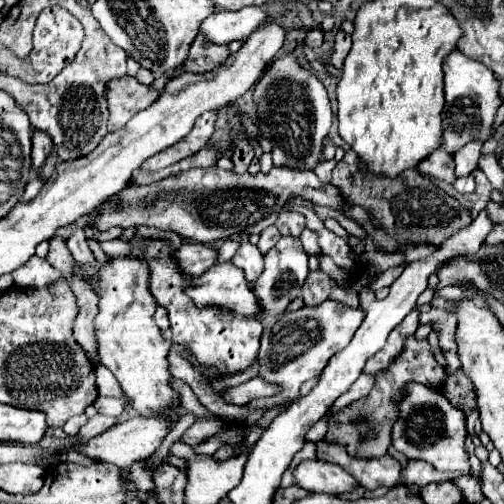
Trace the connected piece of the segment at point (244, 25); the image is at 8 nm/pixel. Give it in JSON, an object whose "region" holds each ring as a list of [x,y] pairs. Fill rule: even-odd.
{"region":[[[245,7],[241,11],[221,11],[211,13],[201,23],[201,33],[207,35],[211,43],[227,45],[231,41],[245,41],[259,25],[265,25],[271,15],[263,7]]]}

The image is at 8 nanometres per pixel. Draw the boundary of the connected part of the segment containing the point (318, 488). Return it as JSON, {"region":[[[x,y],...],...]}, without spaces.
{"region":[[[303,461],[295,469],[295,481],[307,491],[313,493],[349,493],[359,485],[355,477],[351,477],[343,467],[325,461]]]}

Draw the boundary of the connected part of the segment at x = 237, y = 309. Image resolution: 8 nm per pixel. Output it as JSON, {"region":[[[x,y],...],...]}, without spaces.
{"region":[[[233,263],[215,265],[199,277],[187,281],[183,289],[195,307],[223,307],[235,315],[257,315],[259,305],[251,285],[247,285],[243,271]]]}

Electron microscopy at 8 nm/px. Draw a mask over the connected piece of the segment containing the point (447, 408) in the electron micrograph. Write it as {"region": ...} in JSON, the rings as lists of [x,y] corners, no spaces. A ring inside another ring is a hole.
{"region":[[[411,383],[409,395],[399,403],[401,419],[393,427],[393,447],[413,461],[427,461],[437,471],[469,473],[469,457],[465,451],[465,417],[449,399],[425,385]]]}

